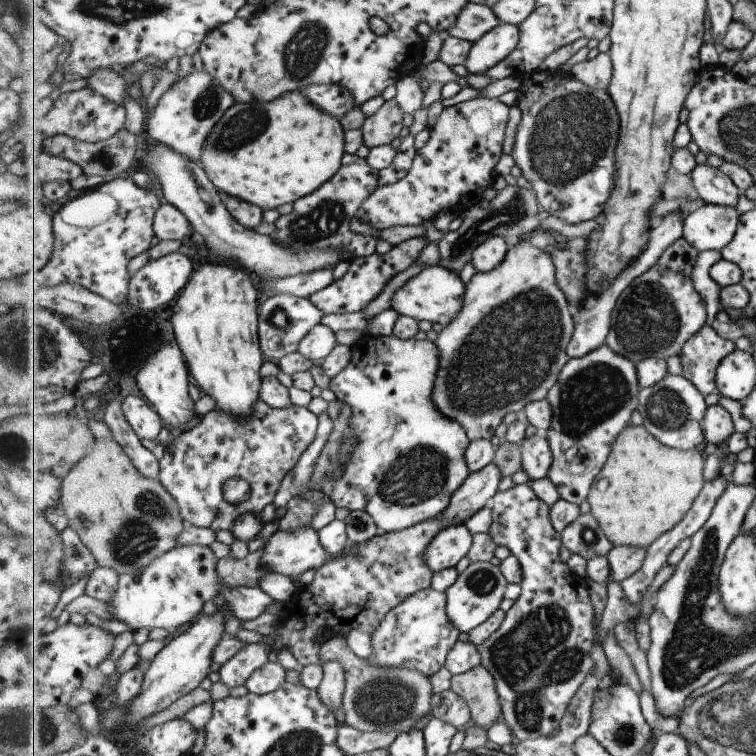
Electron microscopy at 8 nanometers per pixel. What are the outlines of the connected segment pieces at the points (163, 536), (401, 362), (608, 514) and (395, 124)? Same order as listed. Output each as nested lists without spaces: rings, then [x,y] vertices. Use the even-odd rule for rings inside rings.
[[[114,438],[97,439],[90,453],[63,478],[59,519],[62,525],[68,525],[79,533],[99,566],[114,568],[120,576],[143,570],[161,555],[179,546],[178,538],[187,527],[175,497],[160,480],[143,476]]]
[[[367,334],[351,347],[351,362],[331,379],[330,389],[336,399],[343,399],[352,406],[350,434],[358,439],[358,445],[328,496],[335,507],[366,510],[382,532],[409,529],[441,515],[450,505],[451,497],[465,484],[471,474],[466,452],[472,440],[460,422],[443,414],[434,403],[435,381],[442,362],[436,343],[428,338],[403,340],[393,335],[374,337]]]
[[[644,424],[629,425],[614,442],[613,452],[590,490],[587,501],[591,506],[591,514],[599,521],[615,547],[627,545],[649,548],[659,537],[674,529],[690,512],[707,483],[705,469],[705,458],[699,448],[684,451],[669,447],[655,438]]]
[[[395,99],[385,102],[375,114],[365,119],[361,128],[363,144],[370,149],[391,144],[404,129],[403,113]]]

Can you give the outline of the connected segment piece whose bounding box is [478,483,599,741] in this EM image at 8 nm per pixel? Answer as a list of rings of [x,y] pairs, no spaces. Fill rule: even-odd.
[[[531,484],[514,485],[506,491],[498,492],[491,507],[493,521],[489,534],[498,545],[506,546],[519,559],[524,577],[520,584],[520,596],[506,612],[503,624],[478,646],[478,651],[483,666],[491,671],[498,684],[502,719],[520,741],[540,739],[557,728],[559,732],[575,694],[585,684],[589,676],[587,672],[595,665],[592,650],[599,622],[595,619],[595,606],[587,584],[577,581],[578,576],[561,558],[562,534],[553,526],[550,506],[538,497]]]

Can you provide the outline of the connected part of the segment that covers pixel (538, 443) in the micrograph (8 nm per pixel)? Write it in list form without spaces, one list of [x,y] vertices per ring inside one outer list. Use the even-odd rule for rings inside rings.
[[[539,431],[535,436],[525,438],[522,446],[522,469],[533,480],[545,478],[554,461],[547,432]]]

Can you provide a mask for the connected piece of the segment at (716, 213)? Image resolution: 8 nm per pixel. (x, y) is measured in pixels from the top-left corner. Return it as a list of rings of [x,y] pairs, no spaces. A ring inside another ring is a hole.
[[[704,203],[685,219],[683,237],[699,252],[721,251],[733,240],[740,215],[734,206]]]

